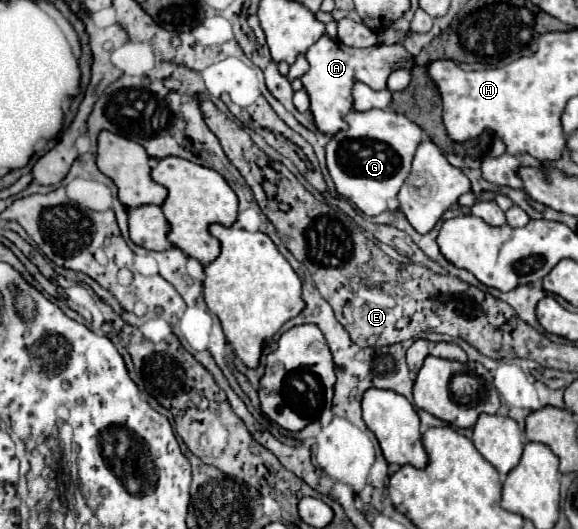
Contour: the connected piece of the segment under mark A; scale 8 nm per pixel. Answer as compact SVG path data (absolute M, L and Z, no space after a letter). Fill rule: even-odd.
M326 34L306 52L306 60L310 62L310 70L302 76L302 82L310 96L310 110L318 130L330 136L334 136L338 130L346 130L344 116L352 112L352 86L356 82L364 82L372 90L384 90L386 80L396 64L408 60L408 68L414 66L414 58L402 46L378 44L372 48L350 48L338 40L328 38Z

